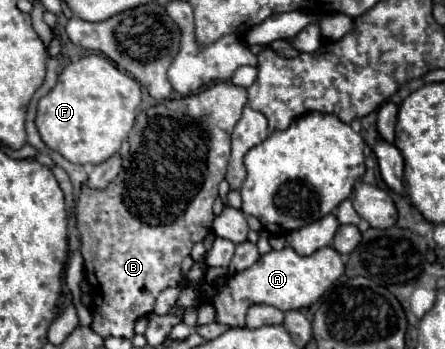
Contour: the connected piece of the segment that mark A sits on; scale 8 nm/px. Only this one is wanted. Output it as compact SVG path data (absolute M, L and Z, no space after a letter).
M332 246L316 250L312 256L300 256L292 248L272 250L244 272L234 274L226 288L218 290L218 296L212 300L216 308L216 322L222 322L232 328L242 328L246 312L252 304L270 304L282 312L302 310L320 300L320 296L344 274L344 262Z

